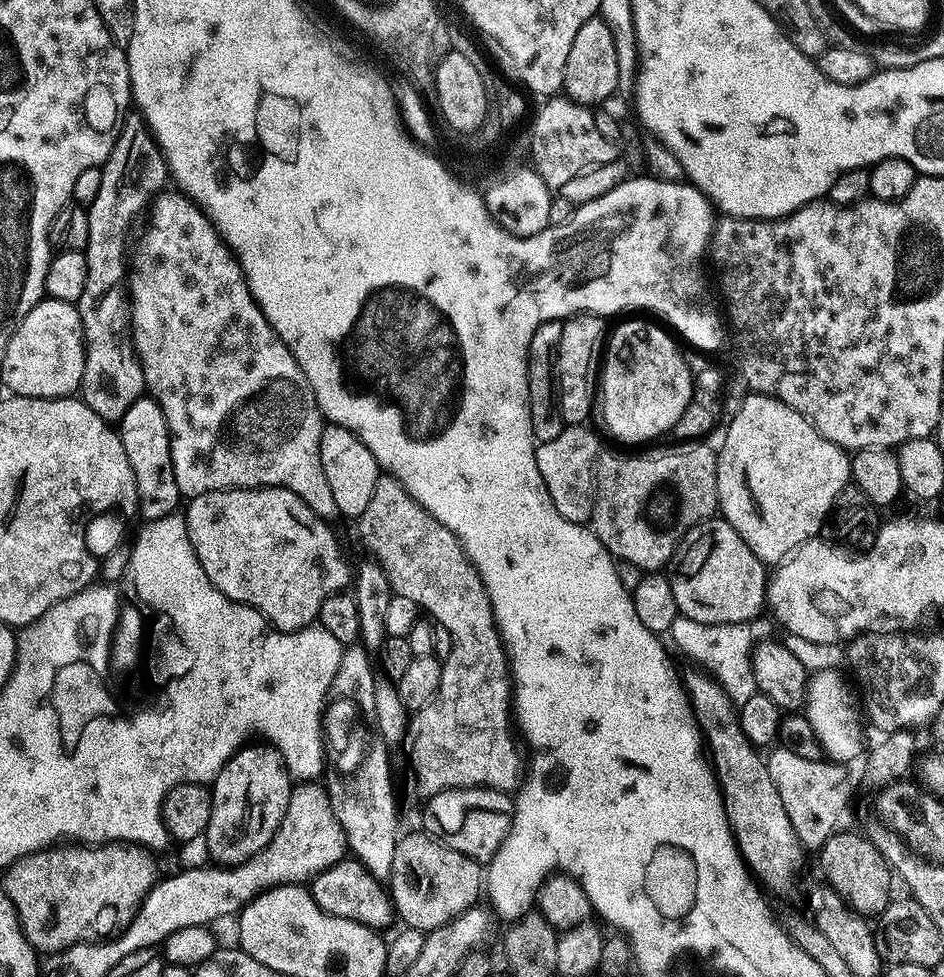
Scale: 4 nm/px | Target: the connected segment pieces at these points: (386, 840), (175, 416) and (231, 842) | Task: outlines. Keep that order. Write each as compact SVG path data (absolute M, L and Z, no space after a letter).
M374 741L366 748L358 768L352 773L350 790L336 810L340 828L345 834L349 853L378 881L391 877L394 850L400 837L398 808L392 784L392 768L387 746Z
M179 190L161 192L151 205L150 216L151 212L152 225L145 232L137 250L135 247L134 267L130 272L132 338L142 366L144 387L152 399L158 402L168 423L168 435L172 437L174 478L178 478L181 497L201 496L207 492L220 492L224 488L285 488L298 494L298 498L302 498L302 502L306 502L306 506L310 506L310 510L314 510L319 516L335 517L337 510L334 506L334 494L330 494L330 485L326 482L326 470L322 470L320 457L322 417L320 407L316 404L316 396L306 382L298 362L290 354L282 338L276 336L270 322L262 314L260 305L250 294L248 283L244 280L244 271L240 269L236 255L228 249L211 220L183 192Z
M267 742L259 743L249 743L227 757L210 784L212 813L206 841L209 854L220 866L238 865L273 843L294 791L280 753Z

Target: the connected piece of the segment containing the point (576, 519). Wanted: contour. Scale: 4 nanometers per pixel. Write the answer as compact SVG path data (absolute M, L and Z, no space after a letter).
M565 426L558 438L537 444L538 474L546 482L547 495L561 520L587 525L592 519L592 507L596 501L596 462L602 455L600 440L588 426Z

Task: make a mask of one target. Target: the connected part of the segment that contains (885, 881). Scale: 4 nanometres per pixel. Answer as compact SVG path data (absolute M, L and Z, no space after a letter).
M835 831L818 850L820 866L825 874L825 881L852 909L860 915L874 918L883 913L892 901L890 892L894 874L876 846L865 835L858 834Z

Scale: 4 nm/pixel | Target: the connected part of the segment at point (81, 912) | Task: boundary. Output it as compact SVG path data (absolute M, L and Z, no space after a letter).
M136 844L53 846L7 865L2 886L20 920L20 929L37 953L59 954L75 944L99 942L119 933L132 921L136 909L158 879L156 860Z

